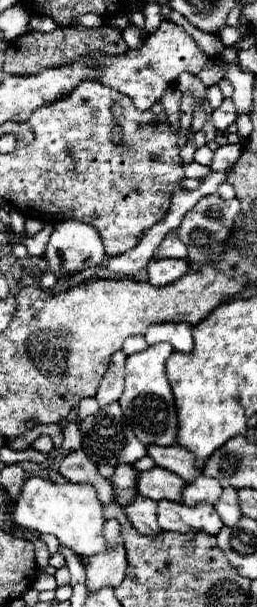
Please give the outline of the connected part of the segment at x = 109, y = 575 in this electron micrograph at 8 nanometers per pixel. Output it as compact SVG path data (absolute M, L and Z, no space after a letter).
M107 520L105 522L105 538L107 538L107 550L95 556L89 556L89 564L85 568L87 572L87 590L99 590L101 586L113 586L117 588L127 570L127 550L121 538L121 524L119 520Z

